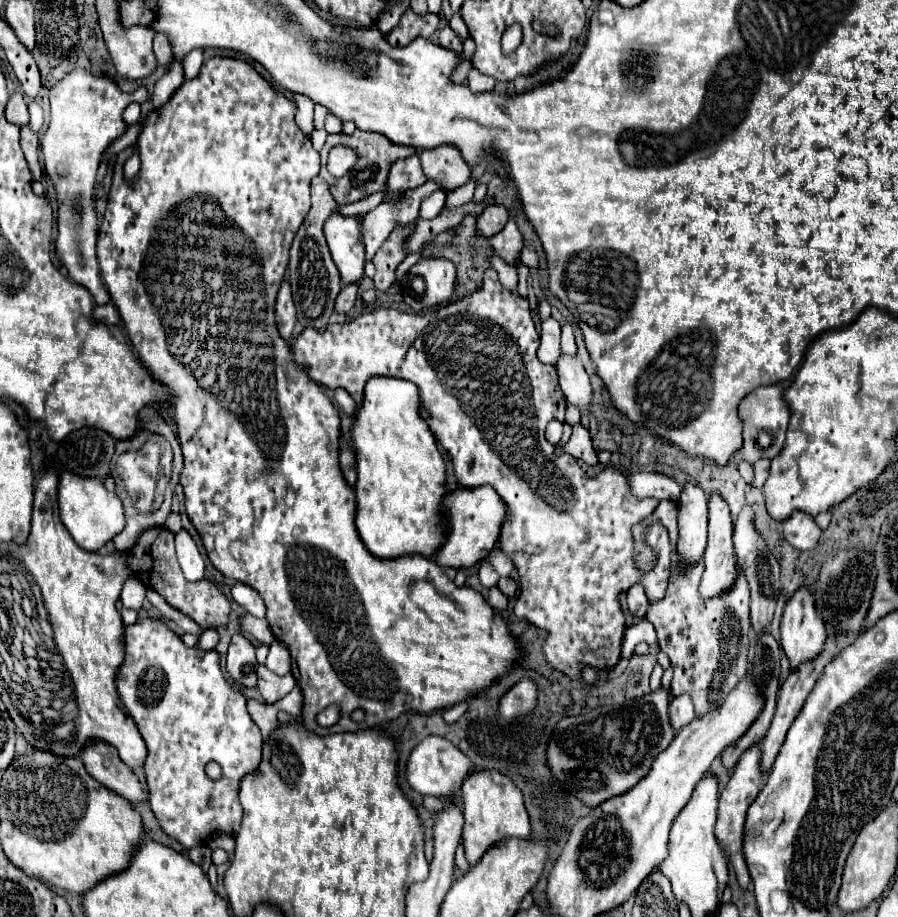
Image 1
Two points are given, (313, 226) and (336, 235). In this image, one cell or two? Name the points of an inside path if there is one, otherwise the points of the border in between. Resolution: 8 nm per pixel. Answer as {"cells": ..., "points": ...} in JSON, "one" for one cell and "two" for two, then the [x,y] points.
{"cells":"two","points":[[337,210],[325,222],[324,233],[331,256],[337,265],[344,285]]}

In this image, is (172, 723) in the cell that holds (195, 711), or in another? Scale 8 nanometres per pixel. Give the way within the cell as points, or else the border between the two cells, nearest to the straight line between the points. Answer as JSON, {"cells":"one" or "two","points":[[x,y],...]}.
{"cells":"one","points":[[184,722]]}

